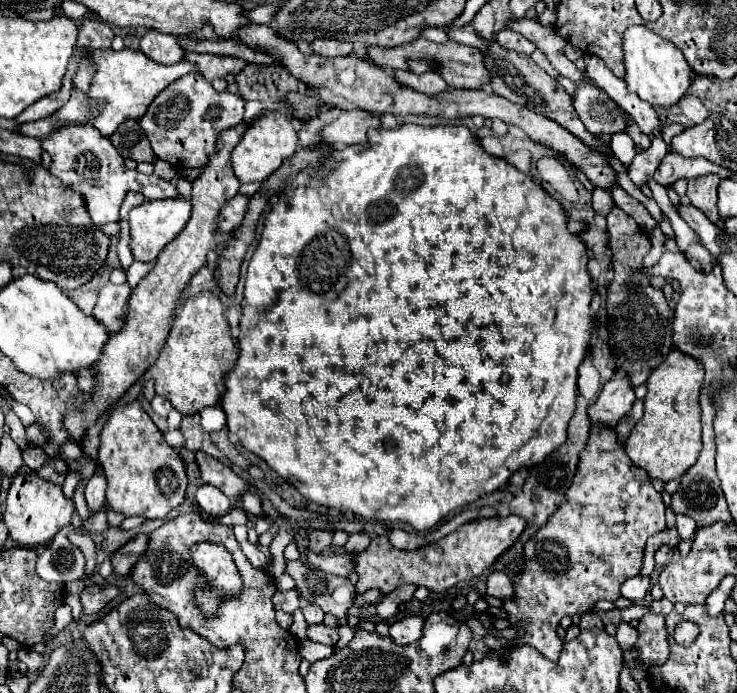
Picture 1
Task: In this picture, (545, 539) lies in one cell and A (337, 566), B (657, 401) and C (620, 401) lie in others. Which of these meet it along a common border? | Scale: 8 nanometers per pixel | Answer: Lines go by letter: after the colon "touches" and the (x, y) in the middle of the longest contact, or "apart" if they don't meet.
A: apart
B: touches (634, 462)
C: touches (603, 423)

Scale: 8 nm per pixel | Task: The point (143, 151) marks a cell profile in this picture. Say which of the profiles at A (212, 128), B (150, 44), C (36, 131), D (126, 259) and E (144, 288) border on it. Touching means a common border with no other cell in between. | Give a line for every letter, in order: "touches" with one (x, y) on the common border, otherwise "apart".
A: touches (147, 139)
B: apart
C: touches (121, 123)
D: apart
E: apart

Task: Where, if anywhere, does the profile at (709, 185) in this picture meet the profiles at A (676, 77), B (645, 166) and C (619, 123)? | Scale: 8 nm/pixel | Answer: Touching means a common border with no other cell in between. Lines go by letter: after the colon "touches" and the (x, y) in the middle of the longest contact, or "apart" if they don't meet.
A: apart
B: apart
C: apart

